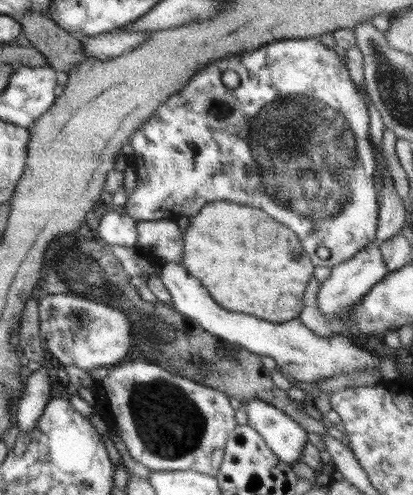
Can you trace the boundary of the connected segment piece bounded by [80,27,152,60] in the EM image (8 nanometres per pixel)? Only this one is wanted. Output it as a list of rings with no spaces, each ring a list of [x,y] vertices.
[[[123,27],[92,36],[80,38],[83,52],[98,60],[106,60],[136,48],[152,32],[128,32]]]

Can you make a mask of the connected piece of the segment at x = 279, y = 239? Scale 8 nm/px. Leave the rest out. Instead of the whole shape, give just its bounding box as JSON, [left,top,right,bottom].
[180,201,315,323]

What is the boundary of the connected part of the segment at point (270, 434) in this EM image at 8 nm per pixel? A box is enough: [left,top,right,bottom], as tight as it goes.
[243,400,309,466]

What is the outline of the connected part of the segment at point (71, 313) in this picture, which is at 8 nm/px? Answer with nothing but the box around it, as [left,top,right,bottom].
[39,294,131,370]

